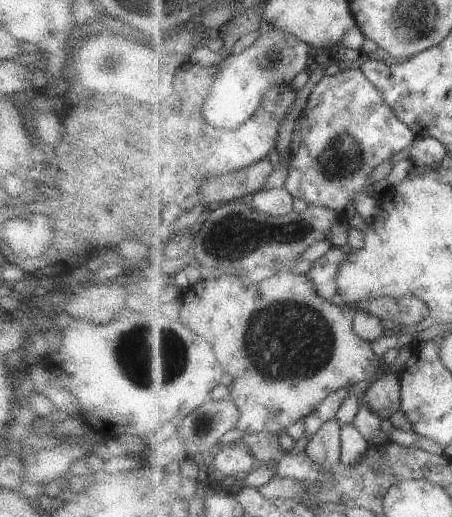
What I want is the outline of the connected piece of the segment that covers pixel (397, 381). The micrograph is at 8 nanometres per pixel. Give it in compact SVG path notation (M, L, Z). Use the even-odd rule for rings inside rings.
M383 372L362 395L366 402L384 421L402 410L402 373Z

